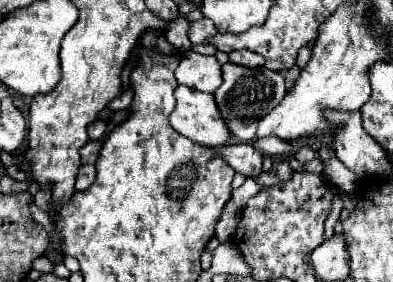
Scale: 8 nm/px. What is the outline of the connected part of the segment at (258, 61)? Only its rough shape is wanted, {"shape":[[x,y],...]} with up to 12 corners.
{"shape":[[249,49],[229,53],[231,63],[263,67],[263,55]]}

